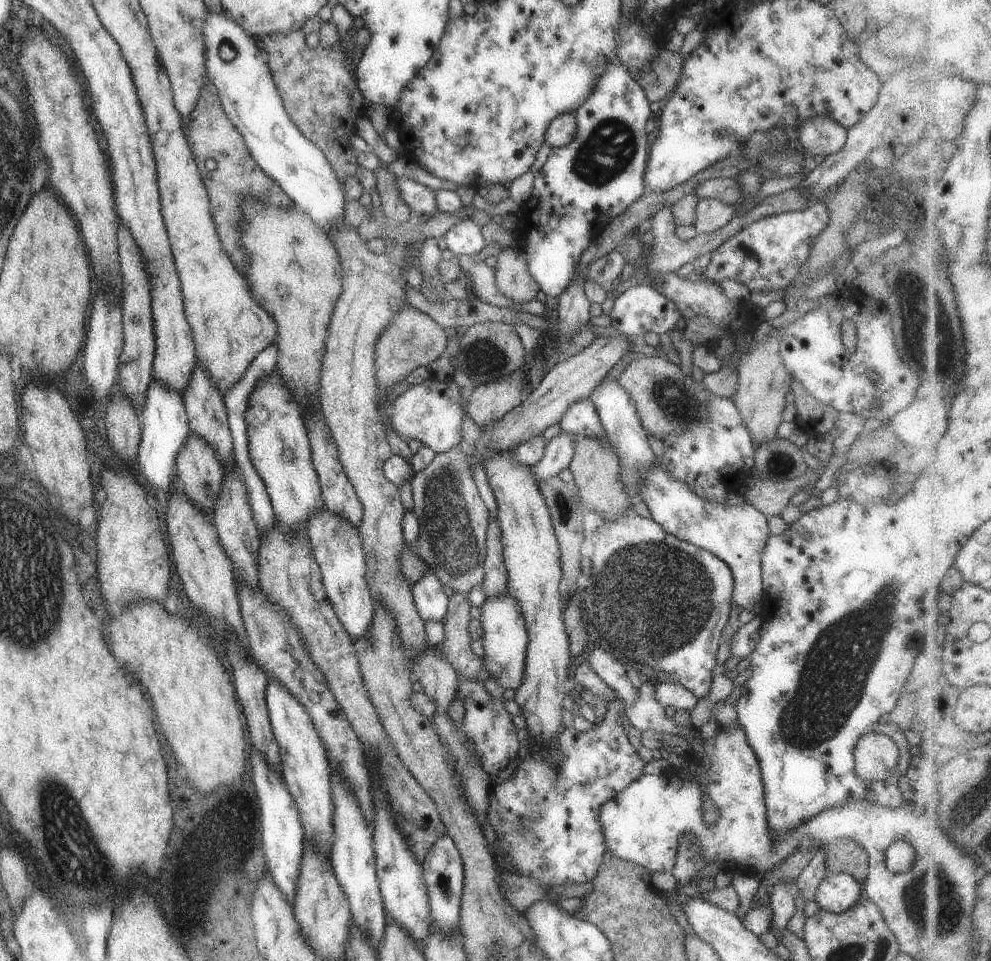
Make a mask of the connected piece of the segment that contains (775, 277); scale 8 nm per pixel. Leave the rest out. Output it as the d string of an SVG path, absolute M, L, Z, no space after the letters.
M824 201L813 203L803 211L788 211L762 218L714 248L704 259L706 268L695 275L717 285L722 284L722 280L737 280L738 284L744 283L750 292L783 290L806 264L812 244L826 228L829 218Z

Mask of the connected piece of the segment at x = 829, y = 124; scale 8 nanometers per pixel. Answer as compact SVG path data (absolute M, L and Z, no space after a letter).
M814 116L797 126L798 138L808 150L809 157L822 154L830 156L844 148L848 129L826 116Z

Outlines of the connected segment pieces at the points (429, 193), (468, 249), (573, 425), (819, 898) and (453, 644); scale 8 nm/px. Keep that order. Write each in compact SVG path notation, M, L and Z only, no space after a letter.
M406 176L396 177L396 188L400 192L400 198L412 208L414 212L420 212L424 215L440 212L436 206L434 190L408 179Z
M464 220L456 224L444 235L447 249L455 257L478 256L485 247L480 228L472 220Z
M586 398L586 400L578 400L578 402L574 402L566 412L564 412L564 416L562 416L560 420L561 428L565 432L573 433L574 435L585 436L588 438L602 438L610 448L614 448L612 444L610 444L610 438L606 436L606 430L603 427L603 424L599 418L599 414L591 400L591 398Z
M827 874L818 886L815 900L820 908L836 914L854 906L862 894L862 886L849 874Z
M456 592L449 597L448 612L443 620L445 637L439 648L459 674L460 680L484 682L490 674L483 667L483 658L478 657L470 647L473 641L469 633L471 608L468 593Z

